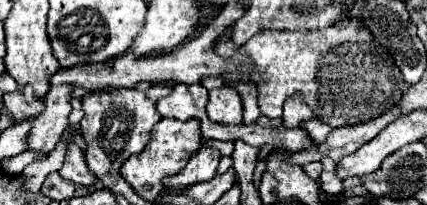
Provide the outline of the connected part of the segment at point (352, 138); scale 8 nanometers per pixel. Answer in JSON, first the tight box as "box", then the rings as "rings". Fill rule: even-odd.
{"box":[286,103,402,165],"rings":[[[400,103],[394,105],[394,107],[390,107],[380,117],[370,119],[366,123],[338,127],[338,129],[334,129],[330,133],[330,139],[326,139],[326,143],[322,143],[318,147],[312,147],[310,151],[298,151],[298,155],[286,155],[286,159],[290,163],[296,163],[296,165],[304,165],[304,163],[310,163],[310,161],[320,161],[324,157],[330,157],[336,163],[340,163],[340,159],[352,155],[364,143],[372,141],[388,123],[392,123],[398,117],[402,117]]]}

